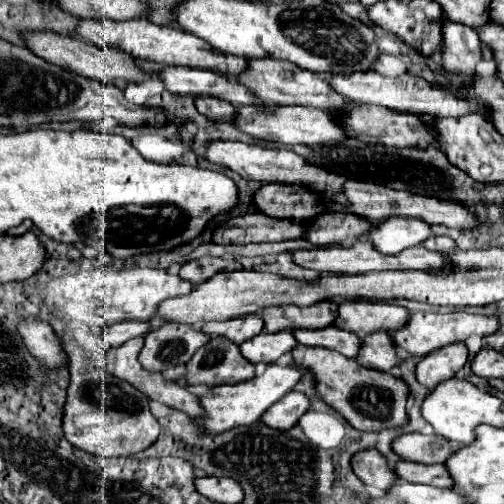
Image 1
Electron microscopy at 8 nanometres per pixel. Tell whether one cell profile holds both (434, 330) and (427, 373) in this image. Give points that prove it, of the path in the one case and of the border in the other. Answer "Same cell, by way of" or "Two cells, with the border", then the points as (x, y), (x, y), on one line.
Two cells, with the border (418, 358), (425, 357), (428, 353), (444, 347), (444, 345), (451, 345), (460, 341), (465, 342)

